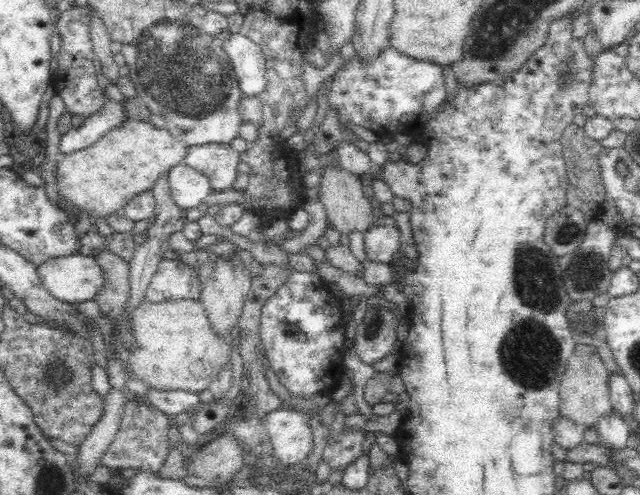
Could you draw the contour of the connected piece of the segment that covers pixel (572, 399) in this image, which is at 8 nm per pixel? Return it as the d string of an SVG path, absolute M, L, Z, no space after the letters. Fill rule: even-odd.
M578 344L560 382L559 415L572 419L580 429L596 428L598 419L612 413L613 409L608 392L608 375L609 370L595 348Z

